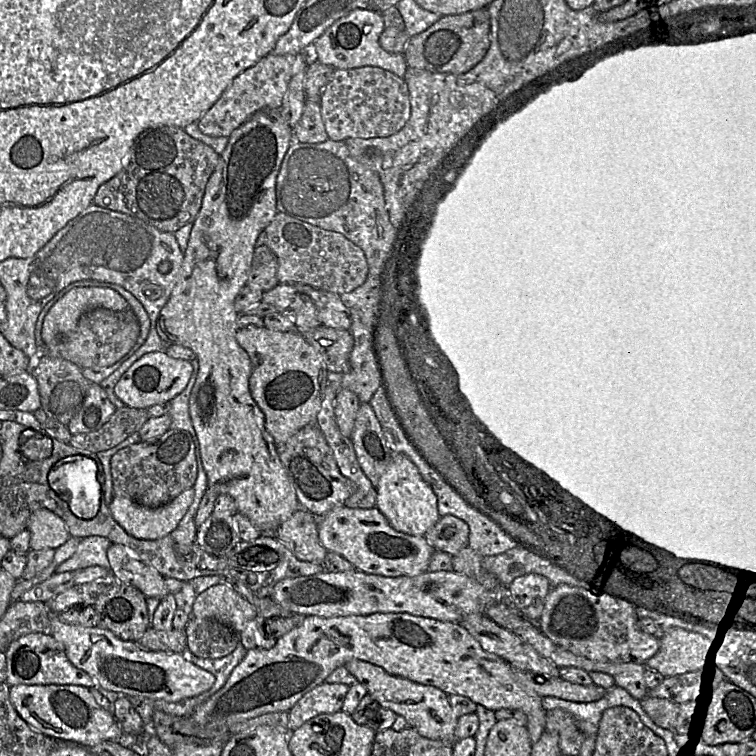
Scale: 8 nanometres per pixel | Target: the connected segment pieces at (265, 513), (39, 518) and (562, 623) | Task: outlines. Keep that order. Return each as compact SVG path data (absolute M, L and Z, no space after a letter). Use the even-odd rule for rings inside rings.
M265 109L251 116L228 138L227 146L207 182L199 213L192 223L179 279L159 313L155 329L169 345L190 348L199 362L198 375L190 394L189 412L200 444L202 465L208 479L207 489L217 495L231 496L238 512L246 516L262 534L274 535L281 523L303 508L280 460L275 441L265 428L265 416L251 396L249 379L252 363L235 338L239 314L234 301L247 284L257 237L278 213L276 177L294 140L293 128L283 119L279 109Z
M45 508L32 513L28 520L27 530L31 533L31 550L56 550L71 538L65 522Z
M569 585L551 587L537 626L542 634L556 646L597 662L645 664L660 647L660 636L647 634L639 628L639 618L634 605L621 598L594 595Z

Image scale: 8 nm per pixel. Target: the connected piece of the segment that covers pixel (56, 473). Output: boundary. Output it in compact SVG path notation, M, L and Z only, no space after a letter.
M74 455L59 460L48 473L49 486L69 504L70 510L79 518L90 520L100 510L102 486L97 479L98 465L90 457Z

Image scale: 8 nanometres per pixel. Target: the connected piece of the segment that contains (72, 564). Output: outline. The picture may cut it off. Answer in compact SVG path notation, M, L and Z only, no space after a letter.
M91 536L80 540L75 554L58 566L55 574L102 566L110 570L107 550L112 543L105 537Z

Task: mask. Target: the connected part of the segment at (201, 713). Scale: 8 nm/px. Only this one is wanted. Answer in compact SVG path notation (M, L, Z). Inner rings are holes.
M374 613L366 616L361 615L351 615L351 616L339 616L339 617L331 617L331 618L323 618L319 616L305 616L301 625L295 627L285 635L281 636L277 639L276 644L271 649L251 649L248 650L244 659L233 669L229 678L217 692L212 694L207 700L205 700L202 704L196 707L189 715L184 716L187 718L192 719L199 725L206 725L206 724L224 724L224 725L231 725L237 722L242 722L244 720L252 719L259 717L264 714L274 713L274 712L288 712L296 702L304 696L307 692L311 691L318 685L321 685L325 682L325 679L338 667L344 666L347 662L351 660L362 660L365 662L369 662L371 664L377 665L382 667L387 673L398 676L402 678L406 678L413 682L423 684L423 685L431 685L439 688L447 695L461 695L469 698L474 703L482 705L486 709L489 709L495 712L498 709L506 708L506 709L514 709L520 710L525 713L528 718L528 722L526 725L526 729L529 733L529 737L532 744L535 744L539 738L541 737L543 731L545 730L546 726L546 710L543 707L542 699L540 695L536 694L530 688L525 687L521 684L515 677L513 667L501 657L485 651L480 643L460 624L452 623L452 622L444 622L440 620L436 620L433 618L425 618L420 616L414 616L408 613Z

